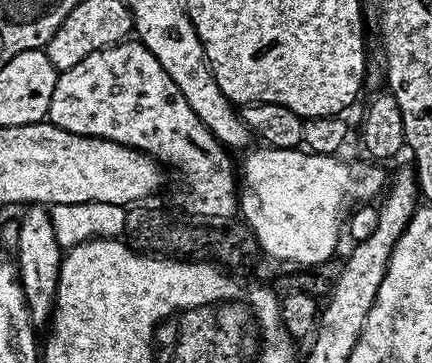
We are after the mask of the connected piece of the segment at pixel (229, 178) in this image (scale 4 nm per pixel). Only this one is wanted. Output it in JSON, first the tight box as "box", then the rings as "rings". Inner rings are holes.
{"box":[48,38,240,218],"rings":[[[127,38],[120,44],[109,44],[106,48],[88,54],[88,58],[84,58],[84,62],[76,62],[76,66],[59,72],[56,90],[52,90],[52,106],[50,107],[48,120],[57,128],[63,128],[65,132],[80,134],[81,136],[99,136],[105,140],[126,144],[130,148],[137,148],[139,152],[144,152],[147,156],[153,156],[159,165],[165,166],[167,169],[169,169],[168,167],[175,168],[182,175],[182,180],[186,183],[187,190],[190,191],[190,209],[188,209],[190,216],[224,216],[230,218],[239,211],[240,180],[236,175],[236,164],[230,161],[231,153],[210,133],[208,126],[204,126],[204,122],[200,122],[200,118],[196,118],[196,114],[192,114],[192,106],[188,106],[188,102],[184,102],[184,94],[180,94],[176,82],[172,82],[172,78],[168,78],[168,70],[164,70],[164,66],[160,66],[160,62],[156,62],[152,50],[145,48],[137,39]]]}

